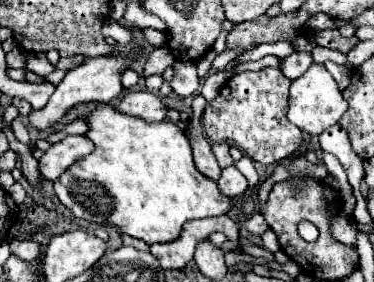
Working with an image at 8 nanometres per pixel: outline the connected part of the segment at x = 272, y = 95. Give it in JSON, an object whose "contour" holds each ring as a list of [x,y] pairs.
{"contour":[[[278,67],[234,75],[204,109],[202,125],[206,137],[214,143],[226,141],[236,145],[252,161],[262,165],[274,165],[280,159],[296,153],[302,145],[302,131],[298,131],[298,127],[292,125],[286,117],[290,83],[292,81]]]}

